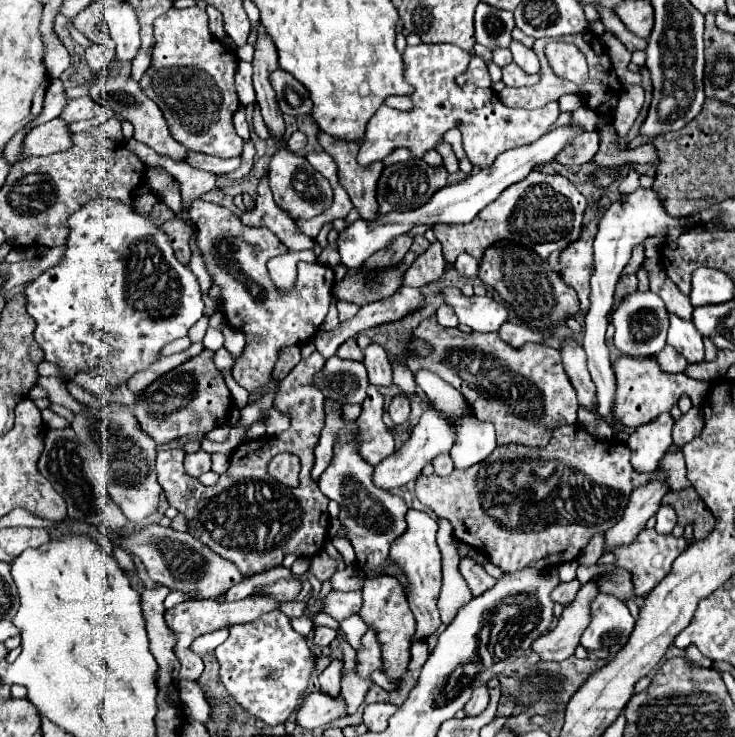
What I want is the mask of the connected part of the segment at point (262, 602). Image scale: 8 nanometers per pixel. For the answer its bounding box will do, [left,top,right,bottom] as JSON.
[165,594,281,680]

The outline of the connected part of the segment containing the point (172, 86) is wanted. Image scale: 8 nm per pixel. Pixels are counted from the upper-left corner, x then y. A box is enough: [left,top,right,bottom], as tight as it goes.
[139,6,243,158]

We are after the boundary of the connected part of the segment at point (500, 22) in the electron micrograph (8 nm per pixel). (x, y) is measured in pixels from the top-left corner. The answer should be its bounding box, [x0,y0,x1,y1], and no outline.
[475,2,515,48]

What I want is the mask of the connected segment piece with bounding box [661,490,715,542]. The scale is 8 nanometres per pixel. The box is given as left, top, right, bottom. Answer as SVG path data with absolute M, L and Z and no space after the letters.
M685 490L685 494L665 494L661 504L671 506L677 512L677 524L685 528L687 524L693 526L695 540L703 540L715 528L715 518L705 502L699 498L695 490Z

